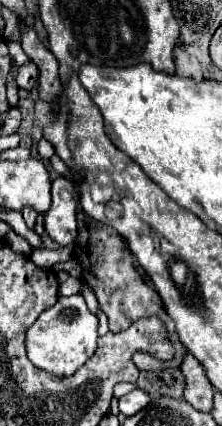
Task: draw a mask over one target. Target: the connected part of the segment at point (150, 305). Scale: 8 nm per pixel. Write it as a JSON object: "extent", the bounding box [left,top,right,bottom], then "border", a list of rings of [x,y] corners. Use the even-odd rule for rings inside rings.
{"extent":[75,212,185,370],"border":[[[79,212],[79,238],[77,238],[77,244],[75,244],[75,256],[77,256],[79,264],[83,266],[83,274],[91,276],[91,278],[85,278],[85,280],[95,290],[101,310],[109,318],[109,330],[111,332],[123,332],[131,324],[135,324],[135,320],[147,318],[147,316],[159,316],[165,322],[165,330],[167,330],[169,338],[171,338],[171,344],[175,348],[175,356],[171,360],[163,362],[163,360],[159,360],[159,358],[155,358],[147,352],[139,352],[139,364],[135,364],[135,366],[139,370],[163,370],[163,368],[181,366],[185,348],[183,348],[183,344],[181,344],[181,340],[176,334],[175,324],[165,312],[159,294],[155,290],[151,290],[143,282],[143,278],[135,272],[131,256],[125,250],[121,236],[111,226],[101,224],[101,222],[97,224],[85,212]],[[93,226],[99,226],[99,228],[93,228]]]}

